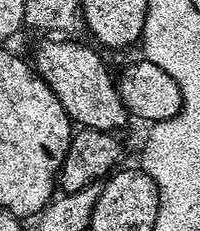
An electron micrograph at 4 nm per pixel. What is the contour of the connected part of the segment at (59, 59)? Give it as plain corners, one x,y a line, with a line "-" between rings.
51,39
35,53
33,68
39,78
57,95
61,107
76,126
115,133
129,122
127,108
121,103
116,78
102,52
94,53
87,45
78,45
75,39

